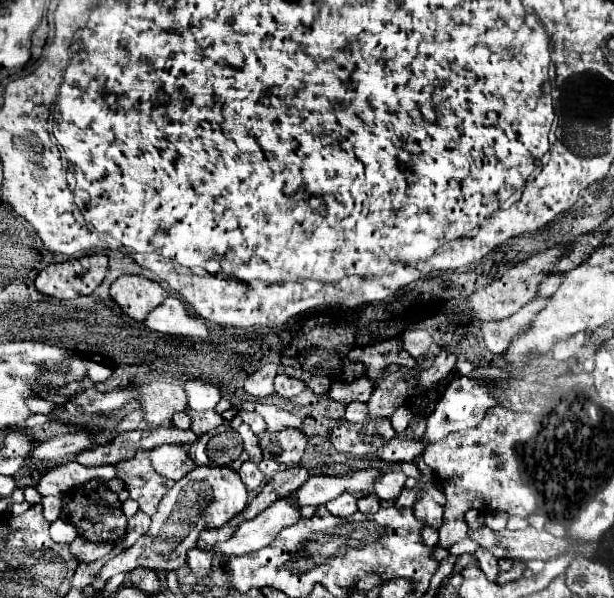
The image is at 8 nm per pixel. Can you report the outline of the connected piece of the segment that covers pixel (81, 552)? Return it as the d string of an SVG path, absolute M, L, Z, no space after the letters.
M76 537L72 543L70 543L70 553L72 557L78 561L78 563L94 563L94 561L100 561L104 559L108 553L112 551L112 545L110 543L90 543L86 541L84 537Z

